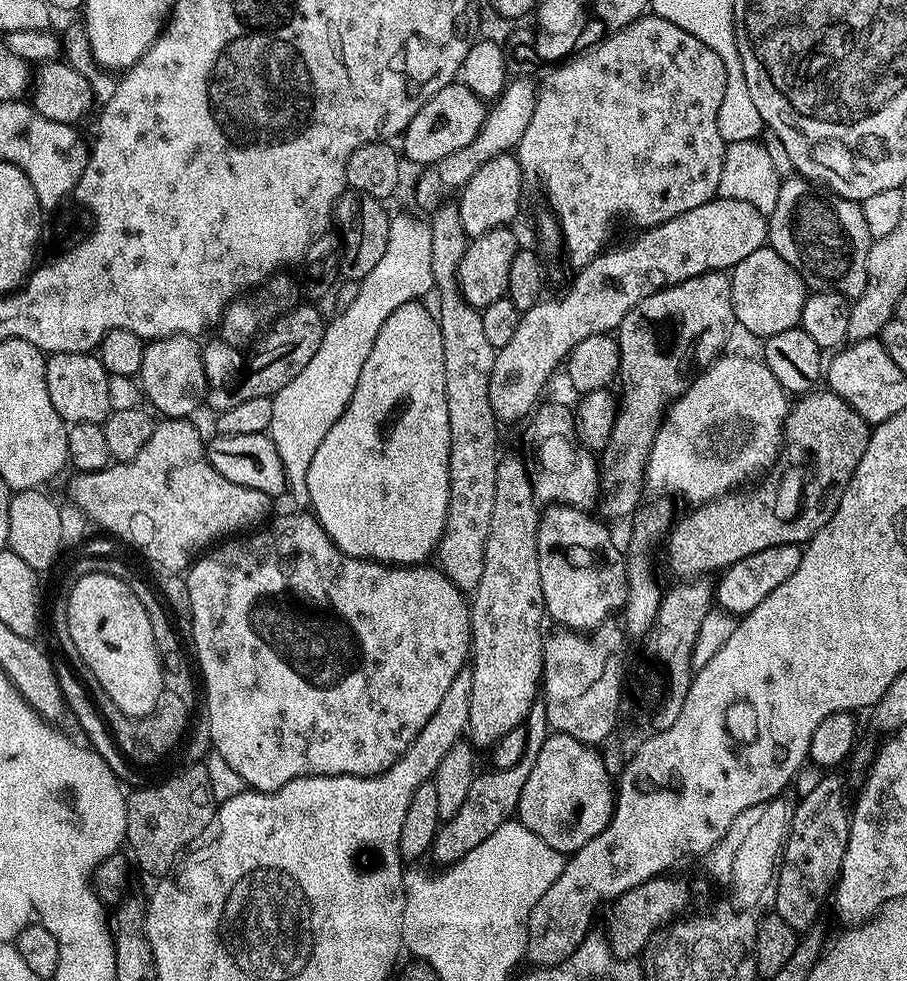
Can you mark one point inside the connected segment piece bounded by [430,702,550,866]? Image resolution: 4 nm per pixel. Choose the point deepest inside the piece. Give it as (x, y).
(493, 797)

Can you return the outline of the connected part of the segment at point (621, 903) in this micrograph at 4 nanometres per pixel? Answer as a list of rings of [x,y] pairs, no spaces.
[[[668,878],[645,880],[637,888],[623,892],[607,905],[608,933],[606,933],[606,939],[613,956],[617,958],[639,957],[644,952],[653,933],[668,920],[667,916],[672,915],[682,906],[689,905],[690,893],[688,894],[687,886],[680,880],[664,879]]]

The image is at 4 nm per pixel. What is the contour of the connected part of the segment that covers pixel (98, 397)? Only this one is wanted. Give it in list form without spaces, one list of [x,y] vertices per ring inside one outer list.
[[[54,352],[45,359],[44,369],[50,402],[54,402],[54,410],[58,410],[65,425],[82,422],[103,424],[112,415],[109,374],[102,366],[99,355],[87,352]]]

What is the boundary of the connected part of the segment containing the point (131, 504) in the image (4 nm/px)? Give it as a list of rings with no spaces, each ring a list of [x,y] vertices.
[[[188,418],[161,419],[152,429],[152,437],[135,458],[109,463],[107,468],[97,472],[73,475],[72,485],[68,488],[72,495],[71,503],[91,523],[93,520],[102,531],[137,548],[150,563],[157,564],[164,572],[183,573],[195,557],[221,538],[251,529],[256,519],[260,519],[260,522],[269,519],[270,498],[262,494],[262,490],[250,490],[230,482],[230,478],[222,478],[222,474],[218,474],[218,470],[214,470],[214,466],[208,462],[206,440],[200,437],[199,430],[192,422]]]

